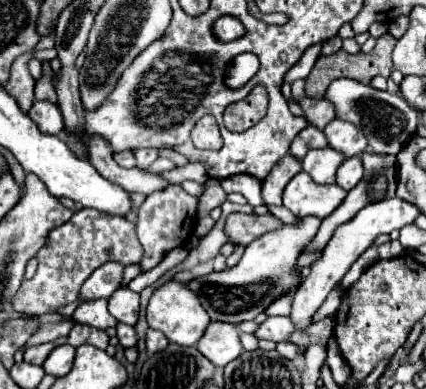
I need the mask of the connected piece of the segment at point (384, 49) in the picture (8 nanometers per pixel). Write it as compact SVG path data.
M386 32L386 34L382 34L378 38L378 42L376 42L376 46L374 46L374 50L370 54L362 54L362 52L348 54L346 50L338 50L332 56L324 56L324 54L318 56L312 72L306 78L306 96L310 96L310 98L324 98L324 92L326 92L328 84L334 78L354 78L354 80L366 82L366 84L370 82L370 78L374 78L378 74L388 78L390 72L392 72L392 48L394 48L394 44L396 44L396 38L390 32Z

